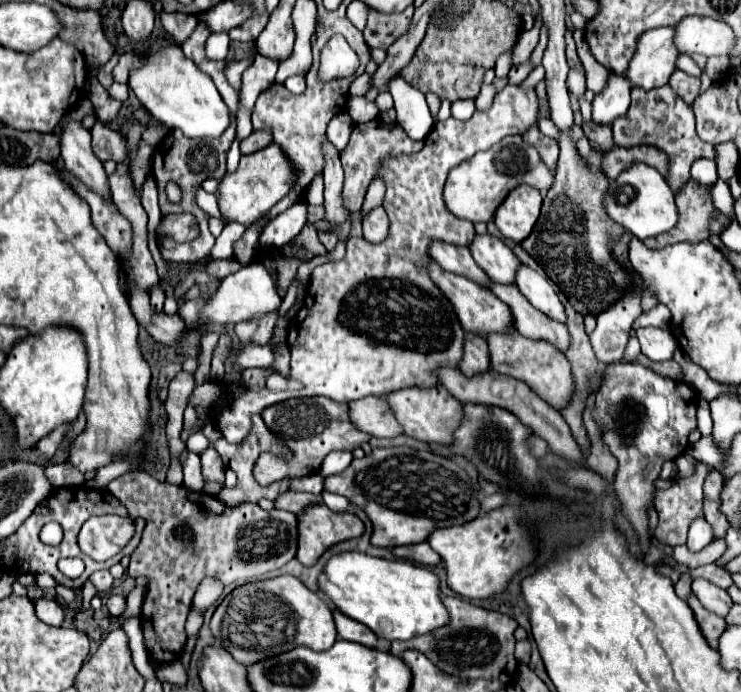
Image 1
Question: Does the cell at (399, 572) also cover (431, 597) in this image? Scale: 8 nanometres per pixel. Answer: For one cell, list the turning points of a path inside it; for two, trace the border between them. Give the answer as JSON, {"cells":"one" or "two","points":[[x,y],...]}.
{"cells":"one","points":[[416,593]]}

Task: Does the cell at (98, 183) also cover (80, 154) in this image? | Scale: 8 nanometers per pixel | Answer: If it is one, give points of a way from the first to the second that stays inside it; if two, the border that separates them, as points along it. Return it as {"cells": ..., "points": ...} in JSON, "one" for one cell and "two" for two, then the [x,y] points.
{"cells":"one","points":[[97,180]]}

